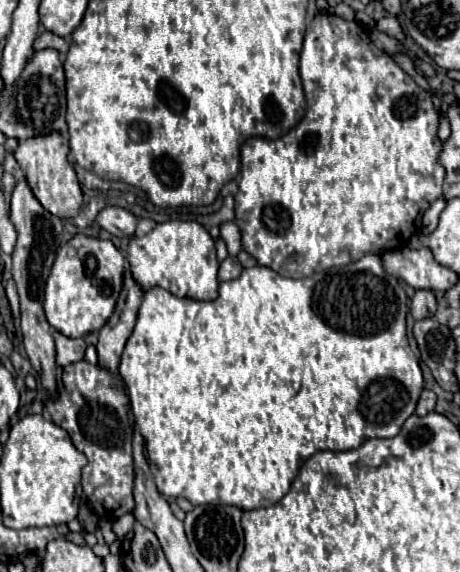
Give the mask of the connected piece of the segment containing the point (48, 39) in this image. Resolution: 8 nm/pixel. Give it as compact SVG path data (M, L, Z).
M43 31L43 33L35 39L33 49L35 49L35 51L55 49L55 51L59 51L59 53L67 53L67 51L69 51L69 43L71 43L71 39L63 39L63 37L57 37L57 35L49 33L49 31Z

